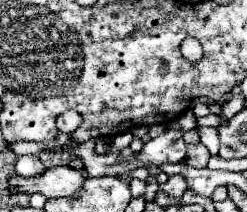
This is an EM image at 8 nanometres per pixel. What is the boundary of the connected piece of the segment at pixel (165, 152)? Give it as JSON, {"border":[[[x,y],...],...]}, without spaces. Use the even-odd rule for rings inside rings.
{"border":[[[166,130],[158,138],[152,138],[144,144],[142,152],[136,154],[134,168],[148,164],[164,164],[164,162],[180,162],[186,158],[186,142],[182,140],[182,130]]]}

